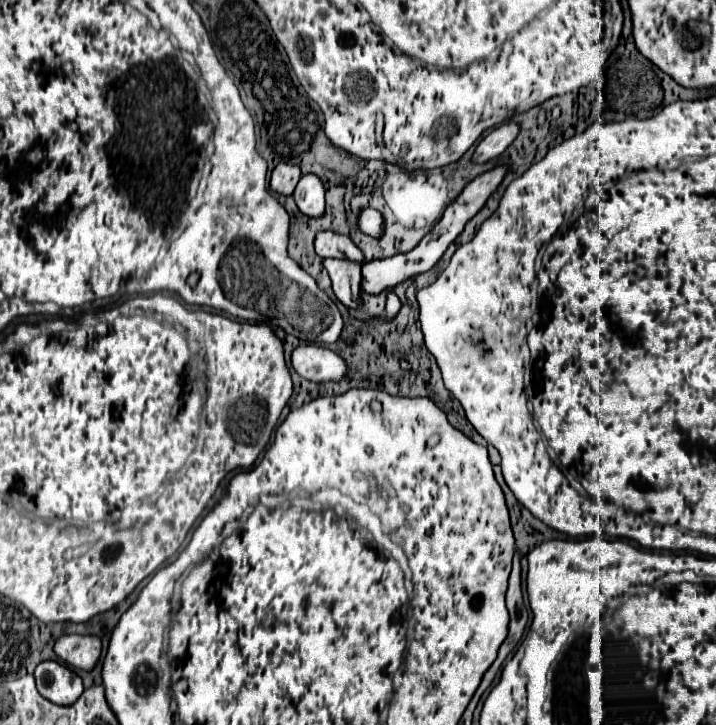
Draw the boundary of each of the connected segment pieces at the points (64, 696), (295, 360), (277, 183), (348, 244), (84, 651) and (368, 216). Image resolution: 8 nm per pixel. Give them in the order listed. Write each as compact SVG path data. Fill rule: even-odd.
M44 661L34 671L42 697L56 705L72 705L84 691L82 679L58 661Z
M300 345L292 351L292 367L308 381L340 381L346 375L346 363L332 349L320 345Z
M280 163L274 167L272 171L272 177L270 177L270 187L276 191L276 193L282 193L282 195L292 195L294 193L294 187L296 183L300 181L302 173L300 169L294 165L294 163Z
M320 231L314 239L314 247L320 257L362 261L362 251L352 243L352 239L334 231Z
M70 633L70 635L62 635L60 639L56 639L54 651L68 665L90 671L100 657L102 643L100 643L100 637L96 635Z
M364 209L360 213L360 231L370 235L370 237L378 237L382 233L382 215L374 209Z

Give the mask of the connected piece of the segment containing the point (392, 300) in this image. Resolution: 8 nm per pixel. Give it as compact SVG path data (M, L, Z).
M390 291L388 293L388 303L386 303L386 319L392 319L396 313L400 311L400 299L398 299L398 295L394 293L394 291Z

